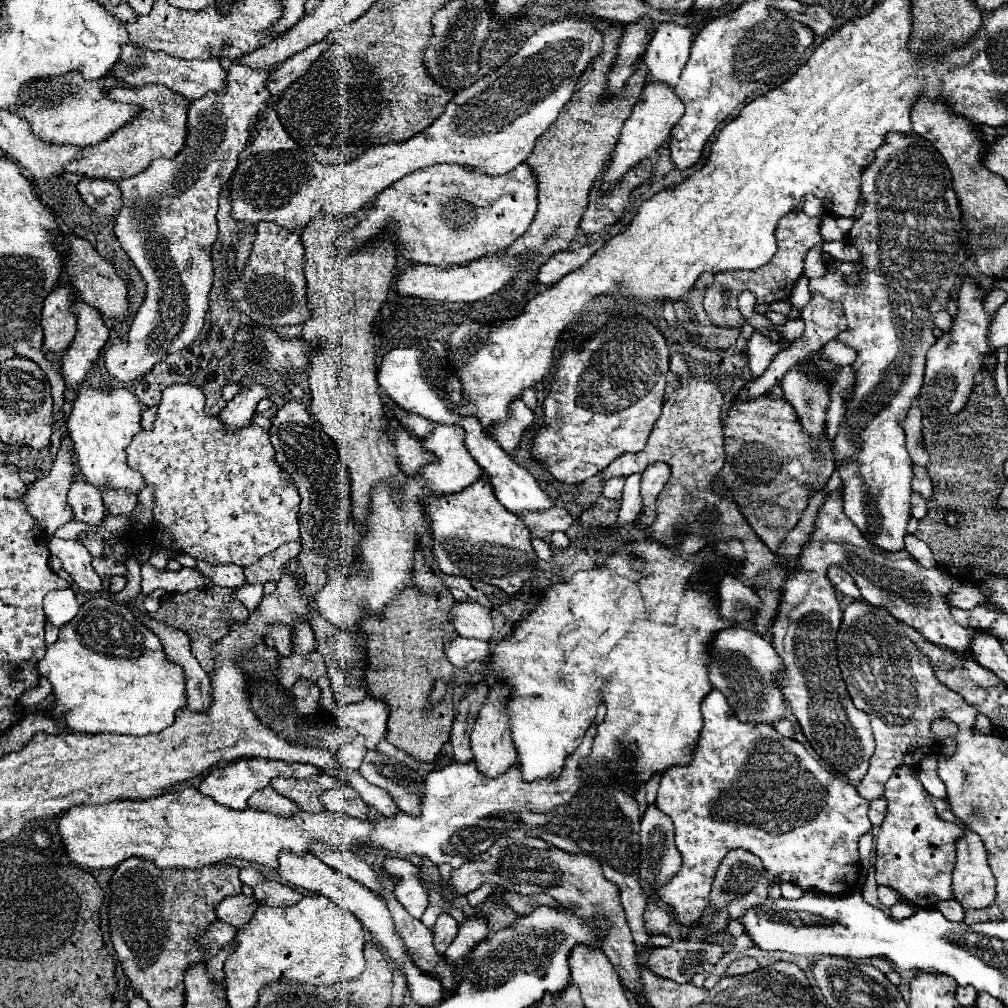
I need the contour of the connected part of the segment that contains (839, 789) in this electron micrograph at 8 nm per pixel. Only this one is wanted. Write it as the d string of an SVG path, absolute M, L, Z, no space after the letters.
M712 689L702 699L700 707L704 723L692 749L692 761L666 769L656 795L656 805L674 821L676 847L684 863L674 881L658 889L660 899L676 911L680 923L692 925L698 915L702 915L702 909L706 909L712 877L730 849L746 849L758 855L766 867L766 875L748 895L732 901L730 915L734 919L740 919L750 909L760 906L772 883L790 881L802 889L818 889L826 895L850 895L860 861L858 839L872 831L868 801L858 795L854 785L828 773L802 743L782 737L772 725L740 723L720 691Z

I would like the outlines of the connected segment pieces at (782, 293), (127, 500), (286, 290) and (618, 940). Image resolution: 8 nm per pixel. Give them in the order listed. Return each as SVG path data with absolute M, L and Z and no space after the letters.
M794 209L786 217L780 219L778 229L776 229L776 241L778 241L778 251L772 257L770 263L754 269L754 271L726 271L714 275L714 283L706 287L706 297L704 297L704 311L708 313L710 321L718 327L742 327L744 317L738 309L738 295L742 291L752 291L756 295L756 301L760 305L768 305L774 301L786 301L792 293L794 283L804 271L804 255L810 247L822 245L820 237L820 218L808 217L804 211Z
M102 493L104 505L110 515L130 515L132 509L136 507L136 495L128 493Z
M260 221L256 225L256 239L252 243L246 267L226 287L226 297L234 309L244 313L252 323L262 327L302 325L310 319L306 307L306 277L304 277L304 247L298 233L290 233L274 221Z
M528 837L520 843L494 843L488 851L472 857L470 863L462 865L460 869L454 869L450 879L452 891L464 893L464 895L470 891L476 891L486 883L496 883L504 889L512 889L522 895L546 893L554 897L560 905L574 909L574 913L586 921L606 917L606 923L610 925L610 929L600 941L602 951L618 971L624 987L636 995L640 1005L646 1005L646 1001L640 997L640 981L638 981L638 965L636 965L638 957L636 957L636 947L626 921L626 913L620 903L620 893L618 893L618 887L604 877L598 861L586 855L566 853L538 837Z

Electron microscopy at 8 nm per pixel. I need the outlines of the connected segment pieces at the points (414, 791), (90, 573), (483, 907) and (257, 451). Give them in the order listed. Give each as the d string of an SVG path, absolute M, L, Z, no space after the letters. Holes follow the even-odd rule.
M372 749L372 751L366 751L360 773L366 777L366 781L386 789L402 811L414 817L420 815L424 779L414 769L394 759L382 757L382 753Z
M50 537L48 549L52 555L56 555L62 561L62 567L72 575L74 583L80 589L90 593L96 593L102 589L102 581L92 567L92 555L84 547L84 543L76 543L74 539L64 541L64 539Z
M494 889L484 903L480 903L476 907L478 913L482 913L488 921L488 935L506 929L508 925L518 921L518 913L514 913L514 909L510 909L510 905L506 905L506 901L500 901L500 897L504 897L504 889Z
M186 383L166 387L152 431L142 429L126 447L128 465L138 469L146 483L154 487L154 525L150 533L144 533L142 537L134 533L134 539L130 537L129 543L134 548L144 545L153 550L166 548L174 553L190 553L198 561L208 561L210 565L236 563L248 567L282 543L300 539L300 497L288 473L278 467L270 435L262 427L252 423L242 429L242 433L234 433L234 437L222 437L222 433L214 433L218 425L204 413L204 403L206 395L196 385ZM154 530L159 531L158 537L153 535Z

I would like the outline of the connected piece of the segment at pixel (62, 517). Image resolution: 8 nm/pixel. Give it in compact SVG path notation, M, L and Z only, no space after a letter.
M66 431L66 435L60 441L60 449L58 449L58 455L56 455L56 459L52 463L52 469L50 469L48 477L38 479L36 483L32 483L30 489L24 495L24 501L26 501L28 509L30 509L30 513L34 515L34 519L38 521L38 525L44 529L46 535L52 535L64 523L74 521L74 513L72 513L72 507L68 503L68 489L70 489L70 485L74 481L72 459L74 459L74 445L72 445L72 439L70 439L70 435Z

